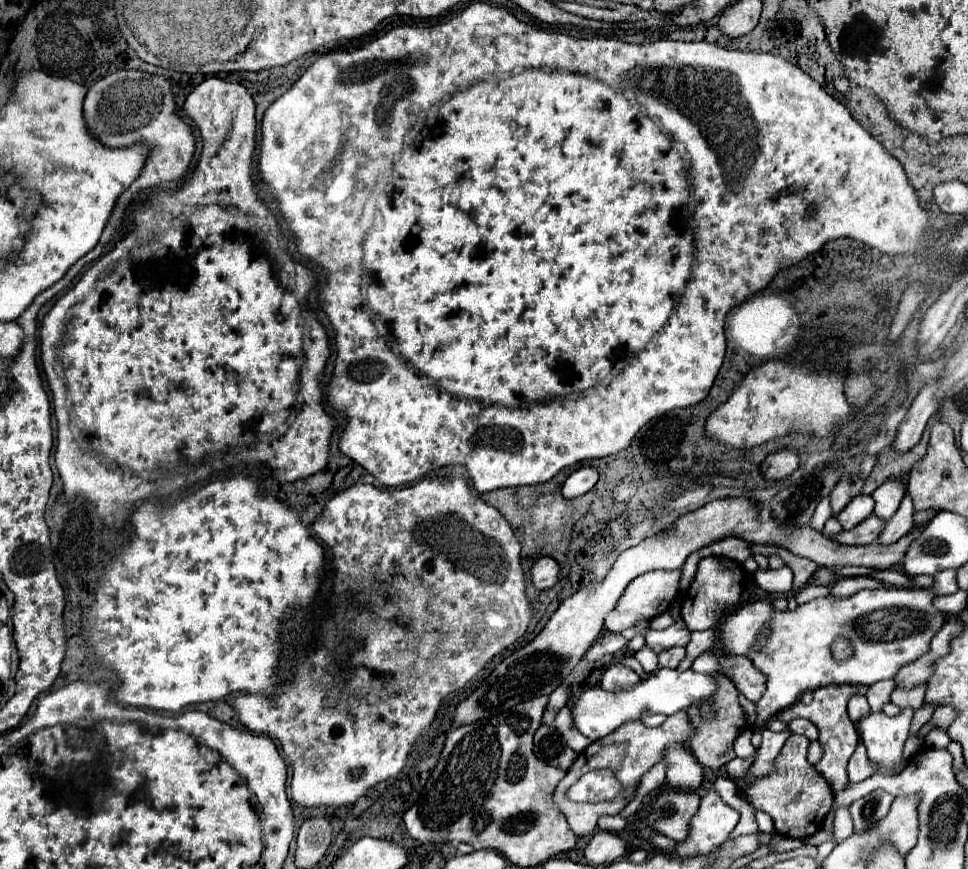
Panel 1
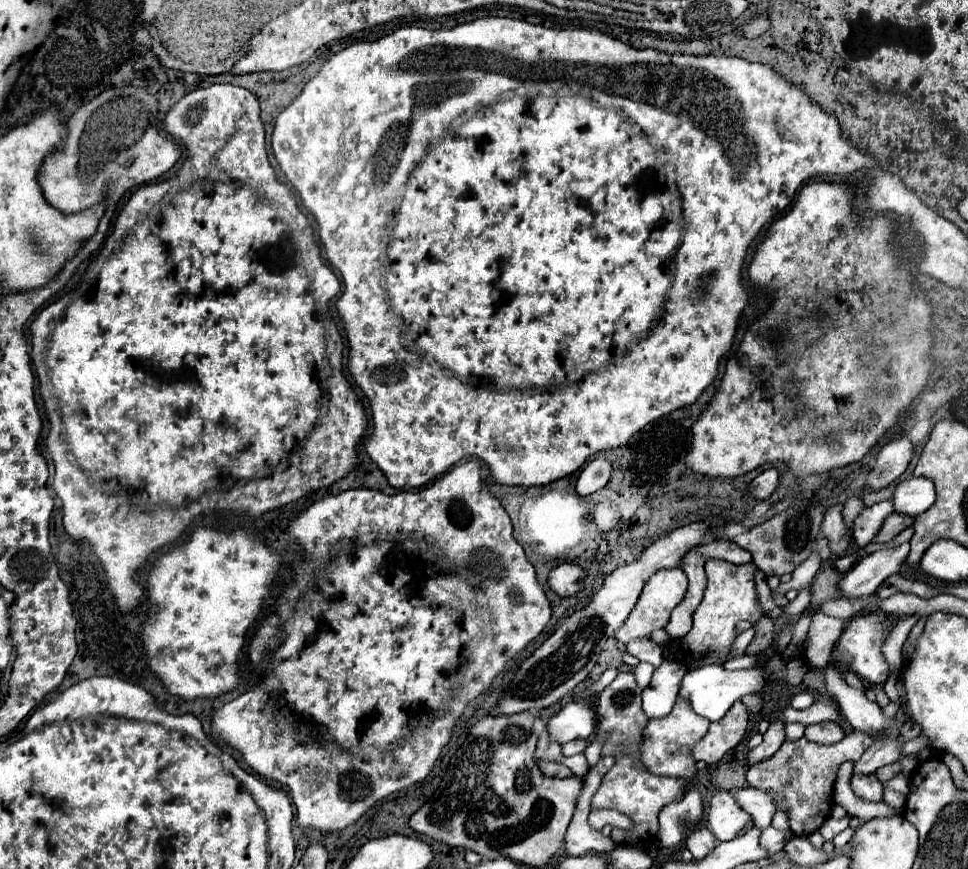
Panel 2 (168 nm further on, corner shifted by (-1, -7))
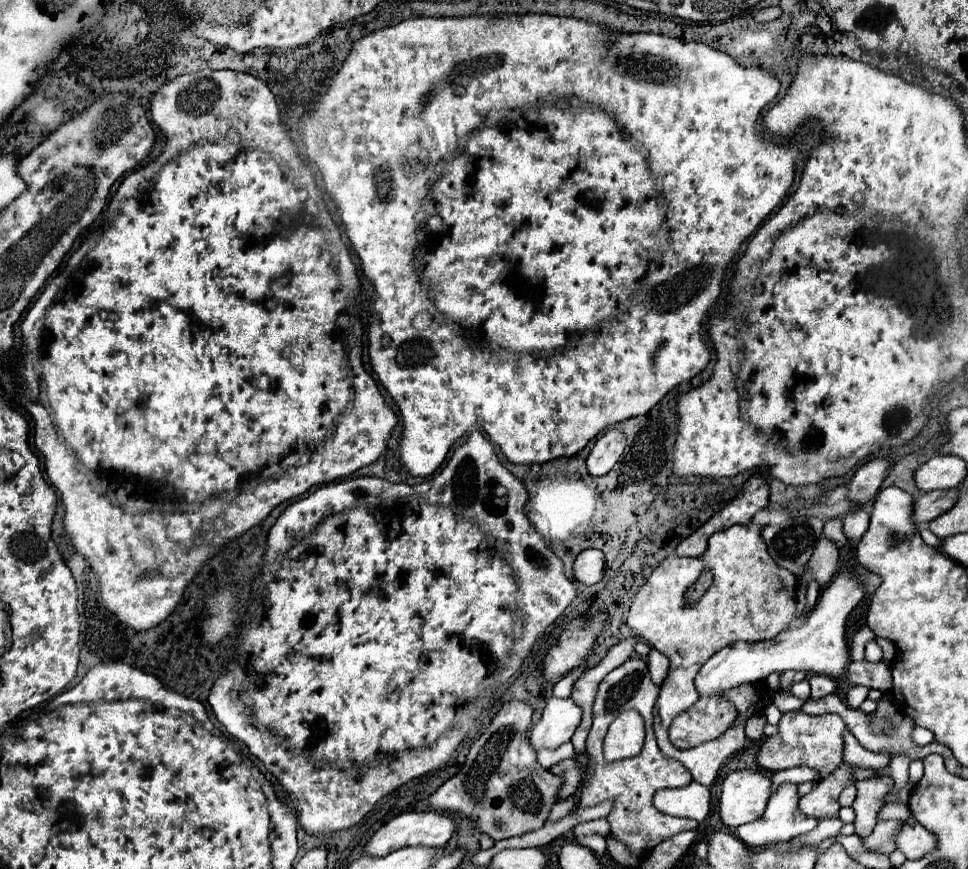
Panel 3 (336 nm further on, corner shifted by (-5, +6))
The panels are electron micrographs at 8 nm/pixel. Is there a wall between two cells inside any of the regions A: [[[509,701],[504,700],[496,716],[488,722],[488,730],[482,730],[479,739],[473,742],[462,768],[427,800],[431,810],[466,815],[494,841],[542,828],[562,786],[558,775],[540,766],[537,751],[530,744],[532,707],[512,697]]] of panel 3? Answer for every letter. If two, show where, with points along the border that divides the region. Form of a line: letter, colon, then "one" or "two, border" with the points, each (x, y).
A: one

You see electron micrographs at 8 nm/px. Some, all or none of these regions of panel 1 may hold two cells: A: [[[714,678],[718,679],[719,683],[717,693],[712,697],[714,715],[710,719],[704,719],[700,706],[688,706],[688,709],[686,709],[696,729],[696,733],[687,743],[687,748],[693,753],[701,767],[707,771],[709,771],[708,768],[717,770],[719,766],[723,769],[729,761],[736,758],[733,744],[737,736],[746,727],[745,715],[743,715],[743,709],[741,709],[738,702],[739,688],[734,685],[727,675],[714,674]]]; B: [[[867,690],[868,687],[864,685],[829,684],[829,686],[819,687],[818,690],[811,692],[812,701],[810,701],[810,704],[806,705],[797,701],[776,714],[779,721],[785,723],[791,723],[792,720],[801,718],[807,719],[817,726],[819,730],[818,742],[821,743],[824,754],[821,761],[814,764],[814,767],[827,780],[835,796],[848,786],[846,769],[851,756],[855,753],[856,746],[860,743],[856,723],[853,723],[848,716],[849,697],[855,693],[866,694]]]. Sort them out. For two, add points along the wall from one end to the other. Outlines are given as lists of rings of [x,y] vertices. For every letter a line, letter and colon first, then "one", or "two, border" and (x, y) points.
A: one
B: one

